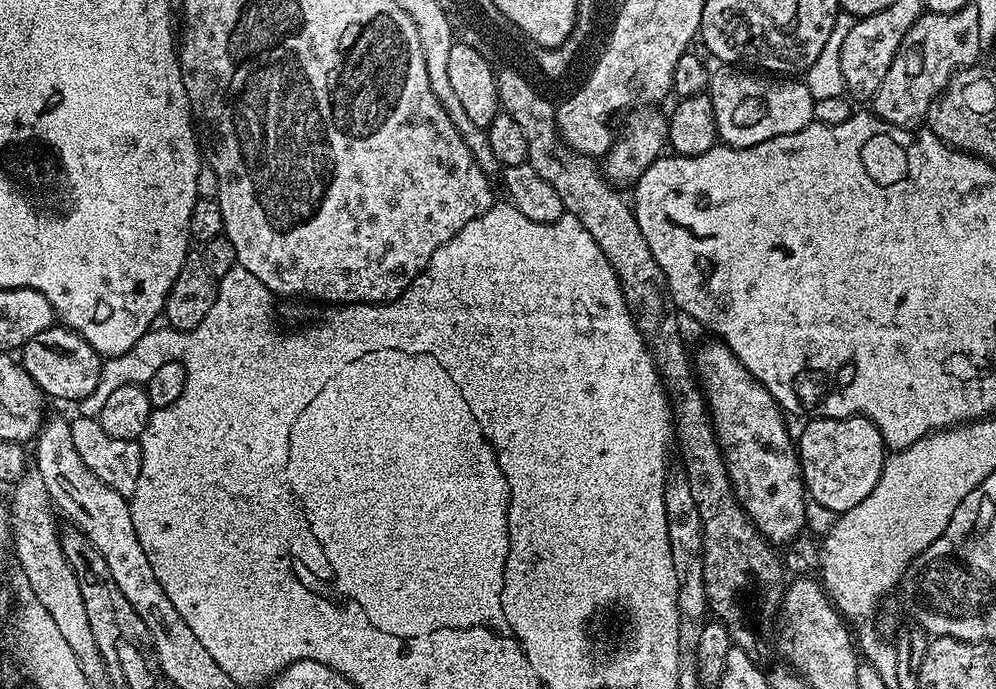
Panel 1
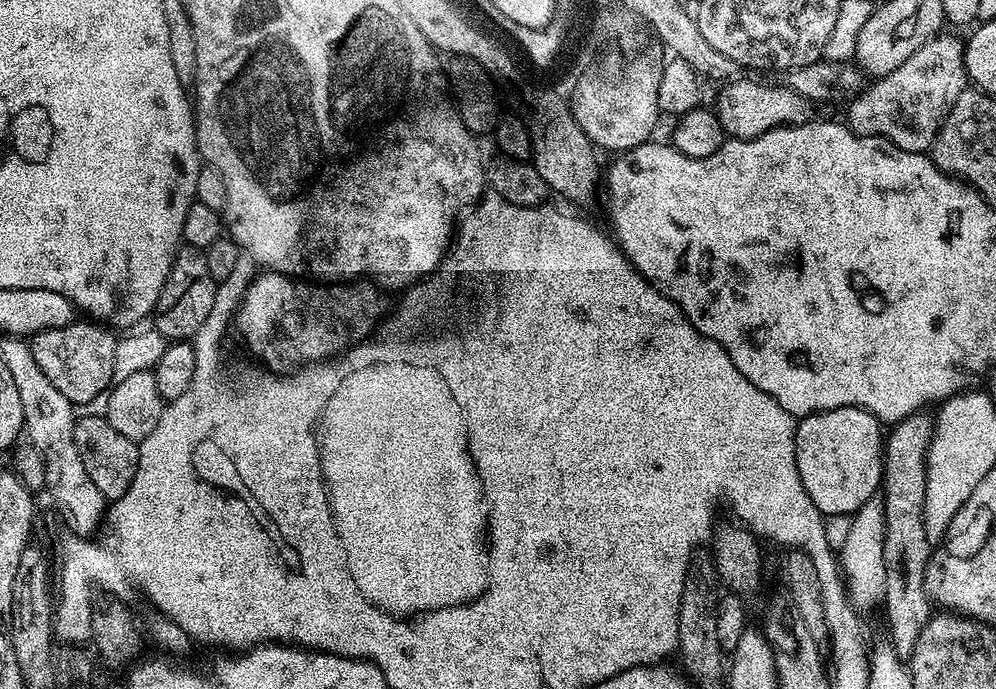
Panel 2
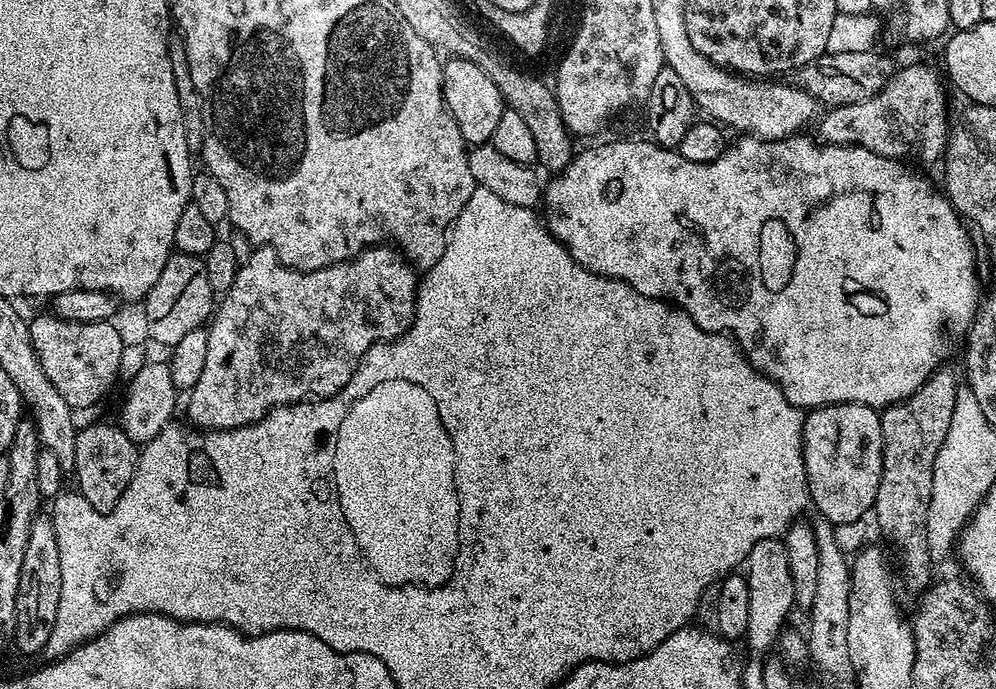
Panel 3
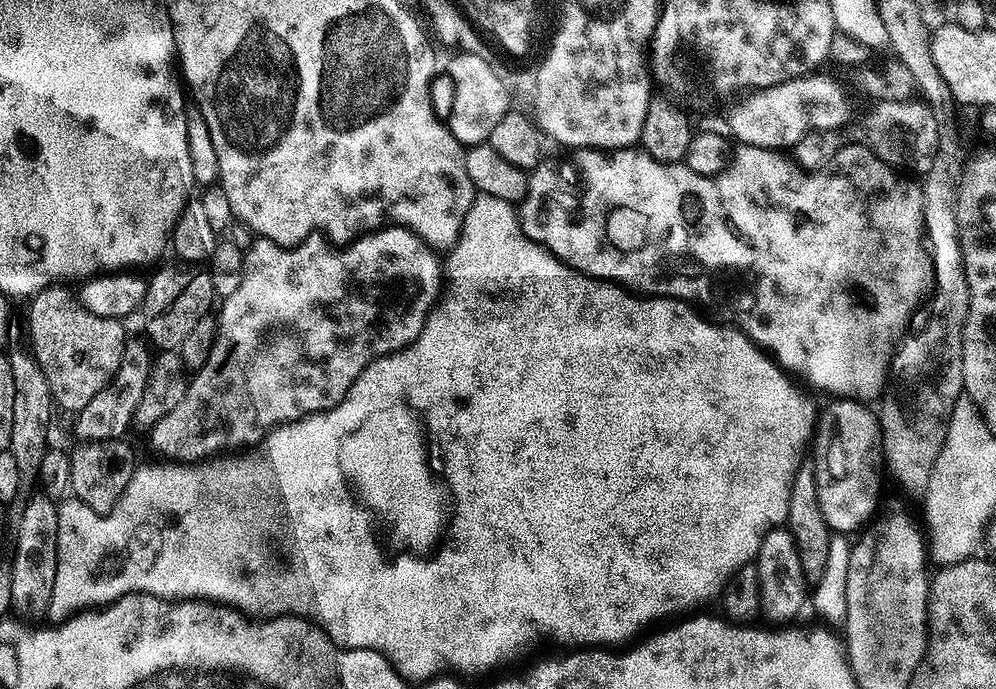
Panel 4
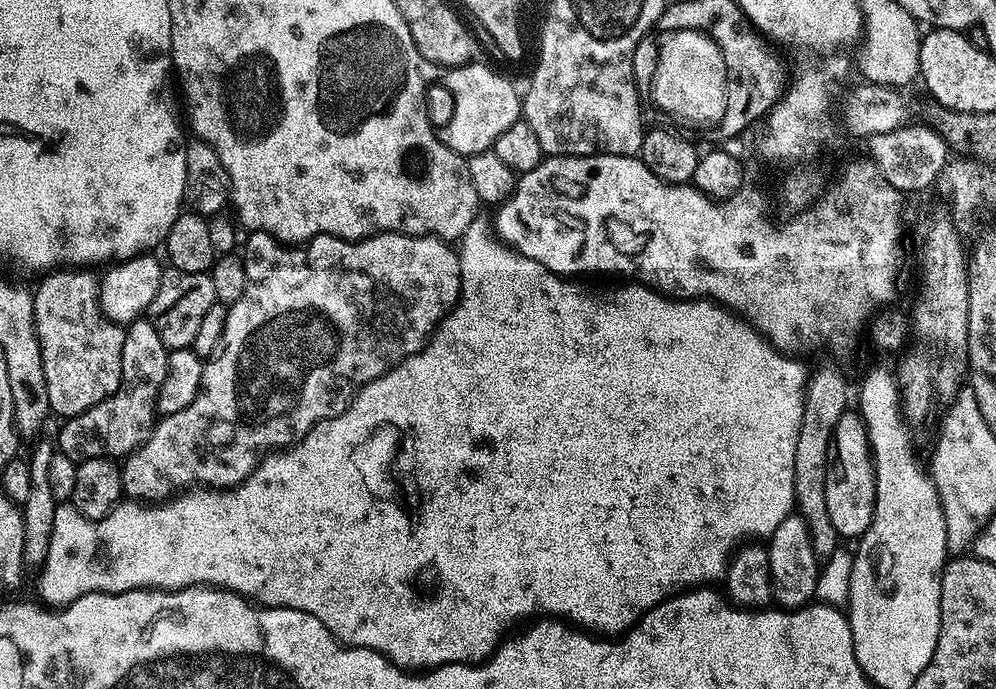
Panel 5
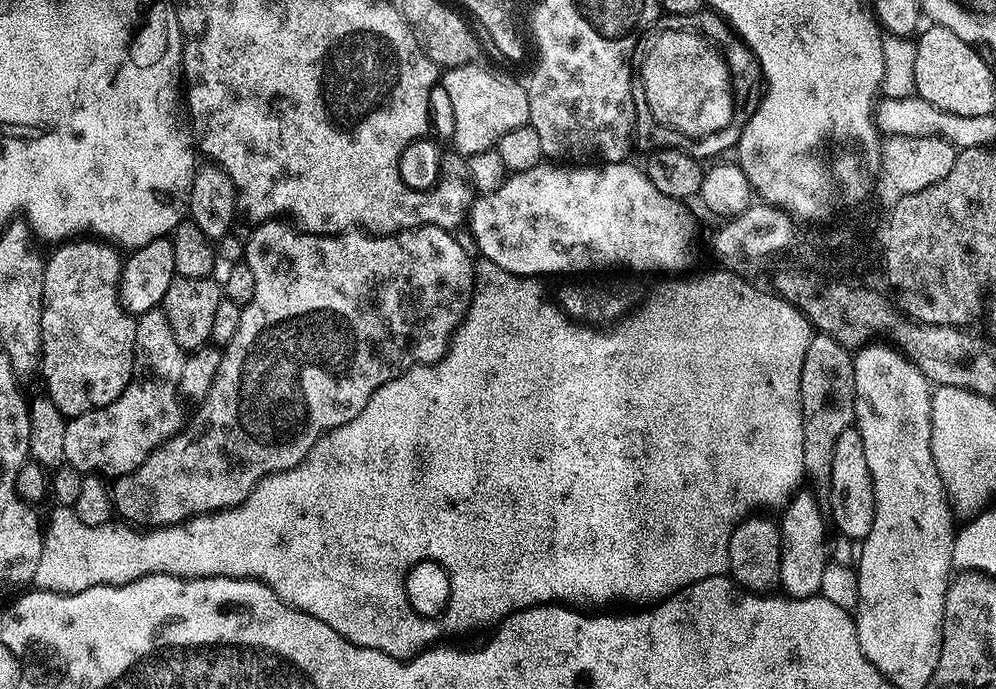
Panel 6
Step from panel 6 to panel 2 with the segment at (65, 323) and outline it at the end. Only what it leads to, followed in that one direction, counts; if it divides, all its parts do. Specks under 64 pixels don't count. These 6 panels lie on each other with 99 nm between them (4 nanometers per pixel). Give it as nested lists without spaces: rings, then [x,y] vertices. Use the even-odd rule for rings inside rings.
[[[77,322],[54,330],[39,332],[30,340],[34,359],[38,362],[39,369],[50,378],[51,385],[75,406],[88,404],[91,400],[98,399],[100,395],[101,399],[109,391],[116,376],[114,350],[117,337],[99,323],[87,323]]]

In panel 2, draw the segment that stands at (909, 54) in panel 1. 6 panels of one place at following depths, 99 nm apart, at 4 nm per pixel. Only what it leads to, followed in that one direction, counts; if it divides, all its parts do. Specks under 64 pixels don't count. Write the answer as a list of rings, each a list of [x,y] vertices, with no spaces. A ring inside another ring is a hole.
[[[947,34],[935,36],[923,44],[898,66],[898,70],[868,84],[866,90],[852,100],[846,117],[848,127],[860,136],[881,136],[907,152],[927,153],[935,145],[954,102],[958,102],[964,89],[969,87],[964,45],[963,39]]]

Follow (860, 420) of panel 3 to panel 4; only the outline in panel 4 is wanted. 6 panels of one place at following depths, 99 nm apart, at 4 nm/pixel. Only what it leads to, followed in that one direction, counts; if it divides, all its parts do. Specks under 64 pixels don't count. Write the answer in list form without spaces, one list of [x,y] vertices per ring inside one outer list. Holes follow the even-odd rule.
[[[836,398],[831,403],[819,415],[814,430],[818,506],[822,506],[822,518],[826,518],[833,533],[859,533],[877,515],[876,491],[880,488],[880,476],[876,473],[876,463],[882,460],[882,431],[877,413],[861,401]]]

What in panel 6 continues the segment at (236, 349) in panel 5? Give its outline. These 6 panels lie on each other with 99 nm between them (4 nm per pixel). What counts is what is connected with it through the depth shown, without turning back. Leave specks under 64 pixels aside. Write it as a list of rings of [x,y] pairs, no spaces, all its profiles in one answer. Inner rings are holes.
[[[273,218],[255,225],[256,228],[246,237],[243,263],[250,266],[254,273],[254,298],[241,307],[241,321],[234,333],[234,338],[223,349],[220,370],[204,397],[196,417],[177,436],[173,436],[161,448],[157,448],[130,474],[115,477],[111,485],[112,506],[115,515],[125,525],[136,530],[153,530],[169,528],[171,524],[183,524],[193,516],[203,516],[221,512],[223,508],[234,508],[248,497],[260,480],[285,472],[298,466],[313,452],[316,445],[323,441],[329,432],[342,428],[346,422],[358,418],[370,402],[370,398],[386,382],[400,376],[407,368],[416,364],[435,364],[444,357],[452,335],[464,320],[472,301],[476,286],[476,268],[468,257],[468,252],[455,240],[453,233],[447,228],[409,228],[406,232],[394,232],[390,236],[377,236],[359,230],[349,230],[339,234],[317,234],[306,232],[280,218]]]

